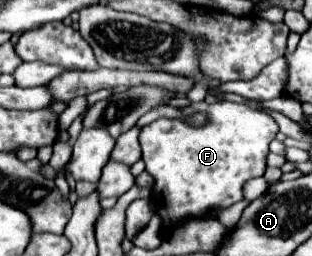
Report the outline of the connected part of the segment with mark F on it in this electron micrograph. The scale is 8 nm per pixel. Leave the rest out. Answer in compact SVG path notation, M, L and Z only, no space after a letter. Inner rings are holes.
M191 103L189 107L181 109L183 115L191 117L195 113L205 113L207 121L201 127L193 127L185 119L157 119L151 125L141 129L139 141L143 149L143 161L147 165L147 171L155 177L155 185L151 189L151 201L157 209L155 213L161 217L163 227L175 227L185 219L211 219L215 211L231 207L233 203L243 199L243 185L249 179L263 177L267 169L267 153L269 143L279 133L279 127L275 119L259 109L253 109L249 105L237 105L237 103Z

